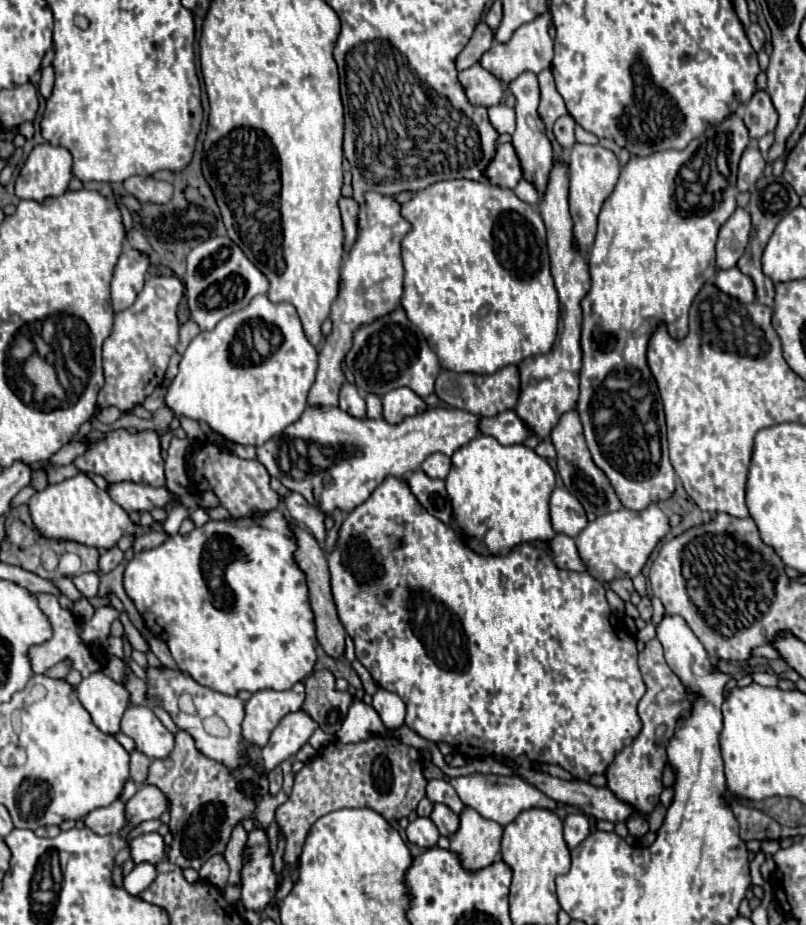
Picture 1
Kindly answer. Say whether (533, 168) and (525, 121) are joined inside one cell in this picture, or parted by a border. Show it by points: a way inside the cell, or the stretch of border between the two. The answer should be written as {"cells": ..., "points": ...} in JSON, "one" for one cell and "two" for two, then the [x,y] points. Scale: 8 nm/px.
{"cells":"one","points":[[523,144]]}

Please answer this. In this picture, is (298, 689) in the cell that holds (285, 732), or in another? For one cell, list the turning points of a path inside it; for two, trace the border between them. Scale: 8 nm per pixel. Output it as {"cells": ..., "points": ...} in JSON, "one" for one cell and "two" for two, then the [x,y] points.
{"cells":"two","points":[[258,749],[266,745],[272,731],[274,731],[286,715],[301,710]]}

